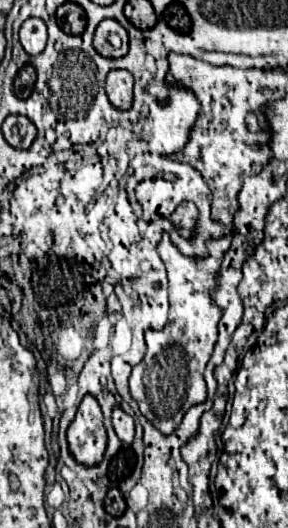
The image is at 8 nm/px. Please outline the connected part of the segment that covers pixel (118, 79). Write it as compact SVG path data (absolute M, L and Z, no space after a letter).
M111 70L107 74L105 90L107 90L107 96L115 108L119 108L119 110L131 108L133 76L127 70Z

